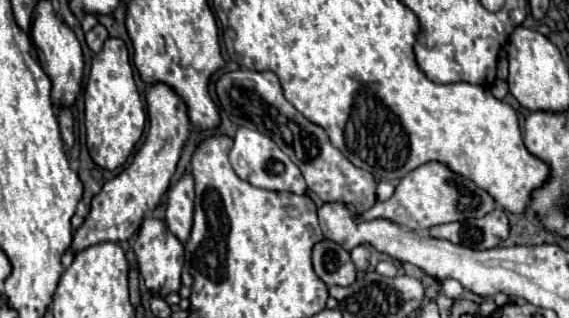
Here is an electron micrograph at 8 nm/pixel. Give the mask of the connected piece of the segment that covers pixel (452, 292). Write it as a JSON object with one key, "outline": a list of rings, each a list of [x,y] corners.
{"outline":[[[445,279],[445,281],[443,281],[443,293],[445,293],[449,299],[457,301],[457,299],[461,297],[461,293],[463,293],[463,287],[461,287],[459,281],[455,281],[455,279]]]}

